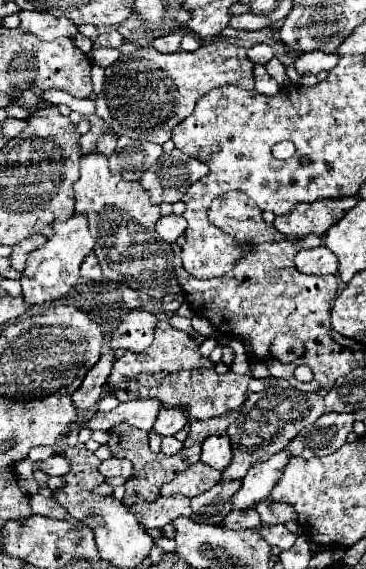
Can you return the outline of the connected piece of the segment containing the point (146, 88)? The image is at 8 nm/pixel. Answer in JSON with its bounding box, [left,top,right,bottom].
[95,42,253,144]

